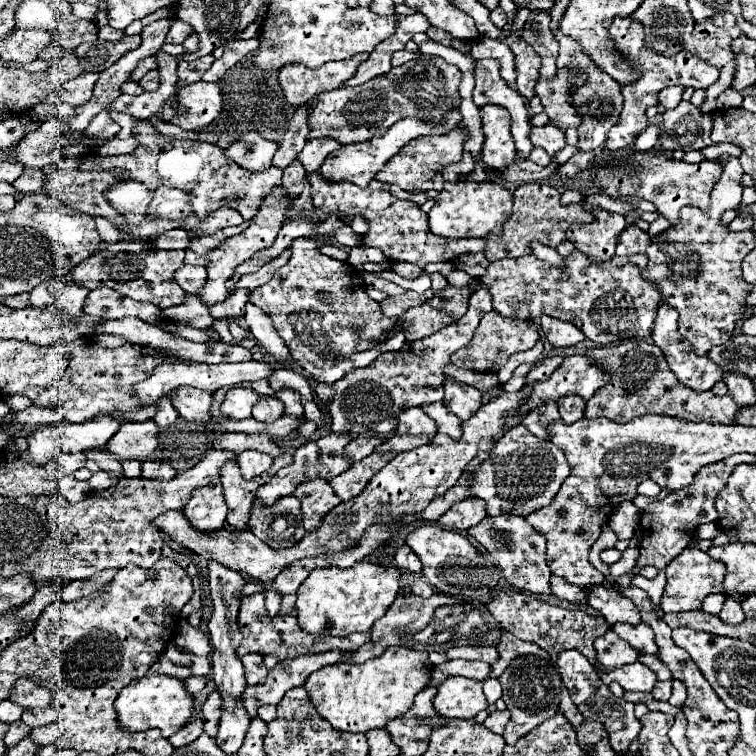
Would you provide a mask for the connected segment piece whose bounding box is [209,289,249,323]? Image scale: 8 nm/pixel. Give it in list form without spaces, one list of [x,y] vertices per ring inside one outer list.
[[[237,289],[235,293],[231,293],[223,303],[217,303],[215,307],[211,307],[211,317],[217,321],[227,321],[227,323],[235,323],[239,319],[243,319],[243,311],[245,311],[245,301],[247,301],[249,291],[245,289]]]

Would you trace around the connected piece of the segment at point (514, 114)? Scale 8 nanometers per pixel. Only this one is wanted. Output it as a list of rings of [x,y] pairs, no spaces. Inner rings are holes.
[[[481,59],[475,63],[475,89],[473,89],[473,101],[477,107],[495,103],[503,105],[513,119],[513,139],[517,145],[517,151],[523,157],[529,157],[533,145],[529,141],[529,111],[525,99],[513,91],[501,77],[499,77],[499,63],[495,59]]]

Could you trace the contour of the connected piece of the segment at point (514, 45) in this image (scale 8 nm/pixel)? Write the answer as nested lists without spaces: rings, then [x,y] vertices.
[[[509,35],[503,39],[505,45],[515,53],[515,69],[517,69],[517,91],[529,101],[535,97],[535,83],[539,79],[539,55],[517,35]]]

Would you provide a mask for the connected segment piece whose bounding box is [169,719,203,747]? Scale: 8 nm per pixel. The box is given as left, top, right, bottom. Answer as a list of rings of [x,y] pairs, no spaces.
[[[195,719],[195,721],[189,721],[187,725],[183,725],[175,735],[171,735],[169,741],[173,747],[183,747],[183,745],[189,745],[191,741],[195,741],[201,733],[203,733],[203,721]]]

